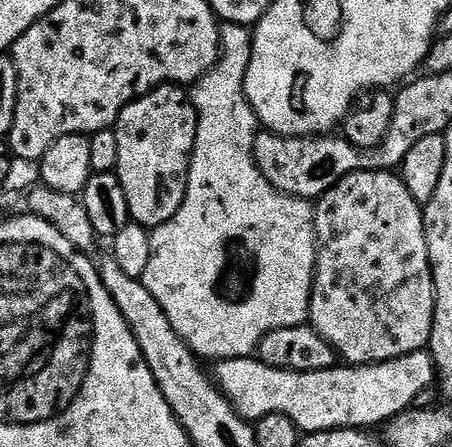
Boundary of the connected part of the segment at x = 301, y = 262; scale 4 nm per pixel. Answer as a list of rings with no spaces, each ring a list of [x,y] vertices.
[[[224,24],[219,30],[221,44],[217,63],[190,90],[189,96],[197,111],[197,139],[191,156],[185,199],[177,215],[169,219],[169,223],[161,223],[161,227],[150,230],[149,267],[145,267],[145,275],[141,279],[149,295],[153,295],[153,299],[157,299],[157,303],[163,308],[163,314],[169,319],[173,331],[177,331],[179,338],[195,352],[196,357],[208,357],[211,363],[252,356],[258,350],[261,339],[269,335],[269,331],[277,331],[281,327],[297,327],[311,316],[311,292],[315,282],[315,206],[302,197],[278,193],[273,183],[269,183],[269,179],[265,179],[265,175],[261,175],[261,171],[255,166],[253,143],[256,135],[261,132],[261,126],[245,95],[245,71],[249,67],[251,35],[252,30],[248,26]]]

